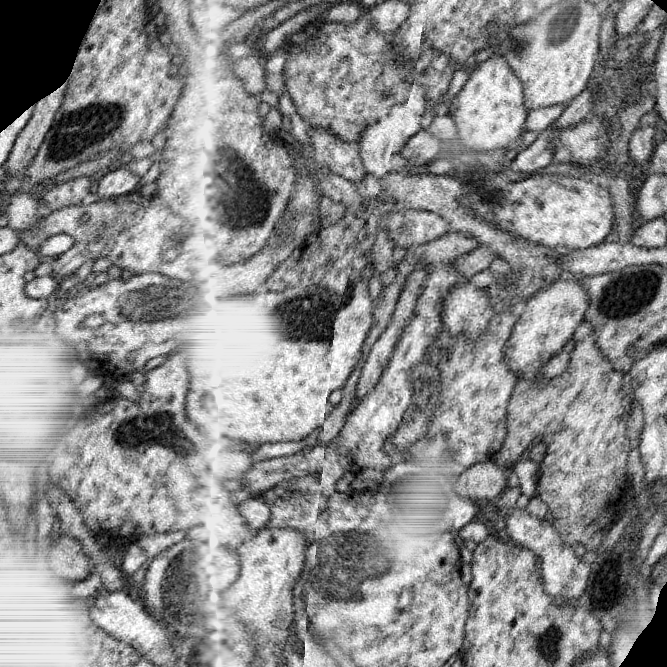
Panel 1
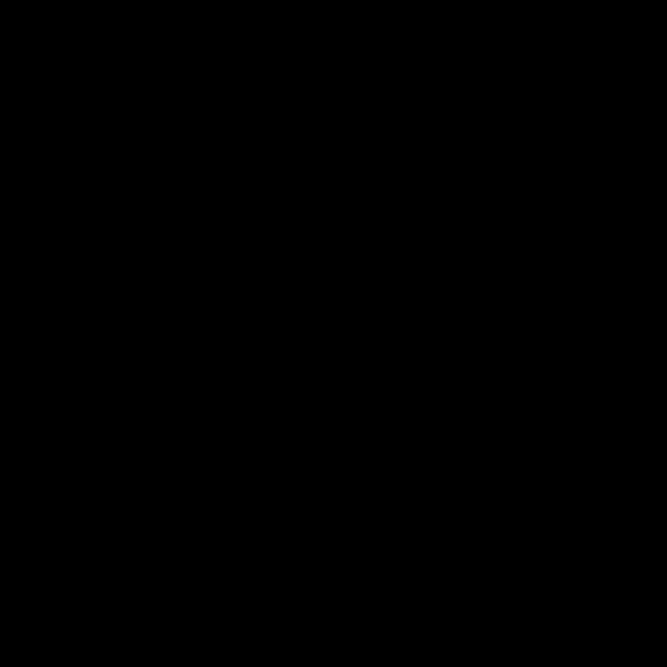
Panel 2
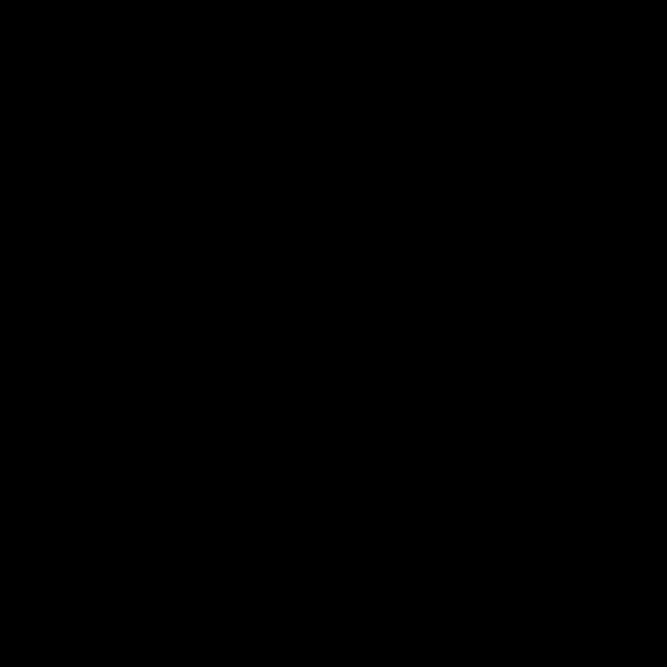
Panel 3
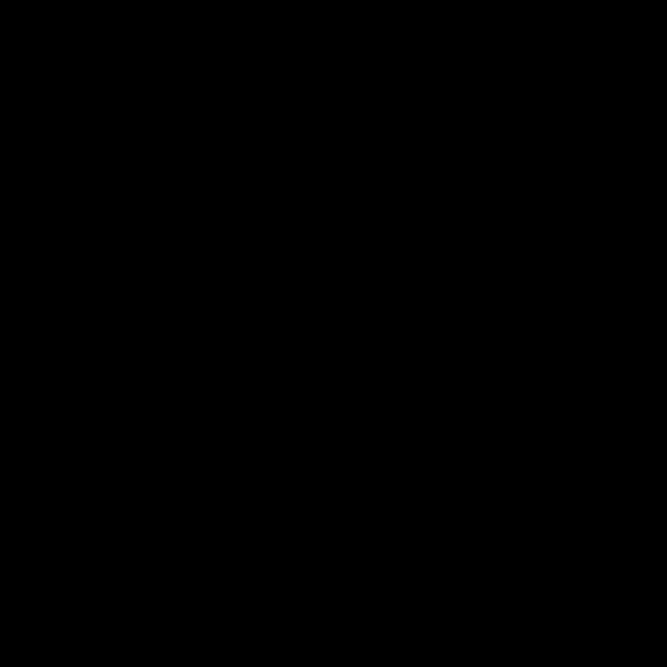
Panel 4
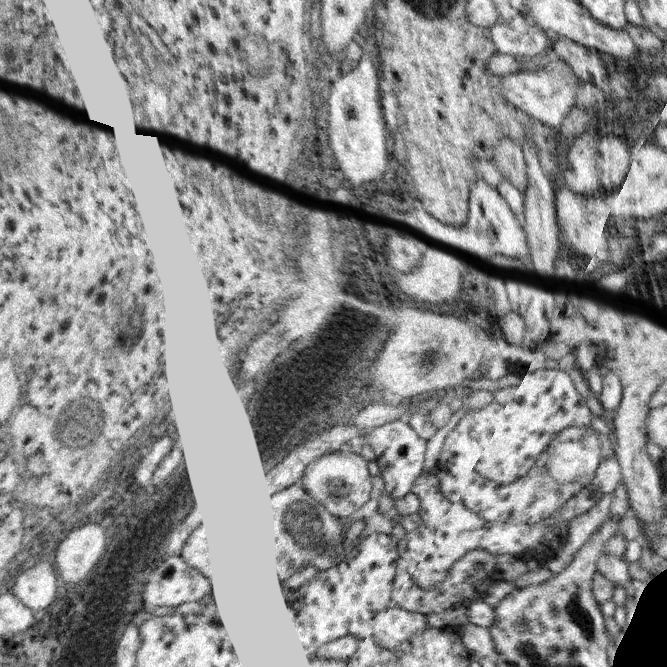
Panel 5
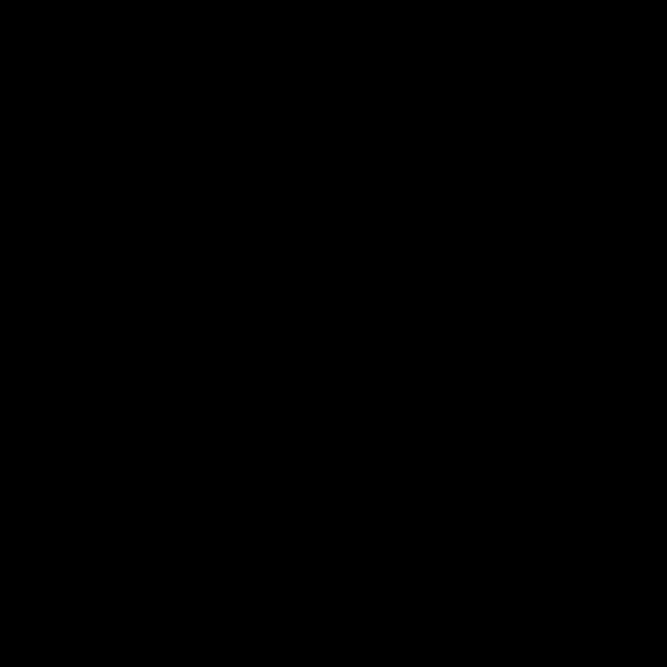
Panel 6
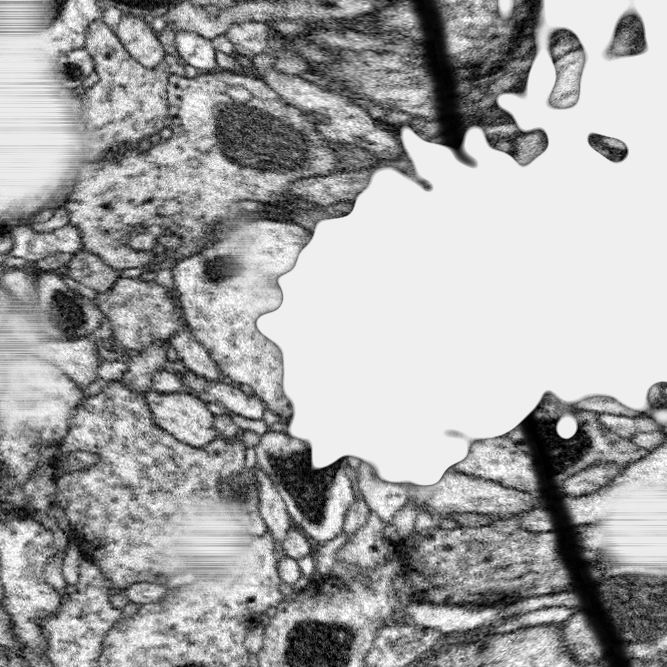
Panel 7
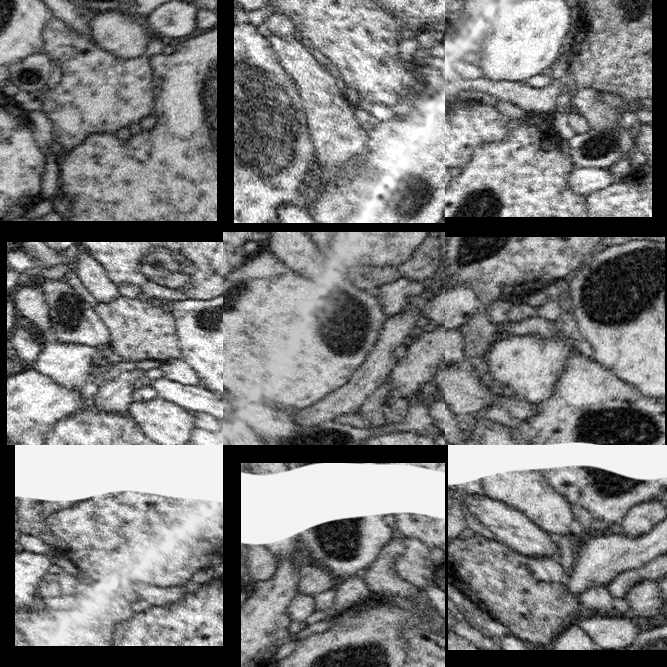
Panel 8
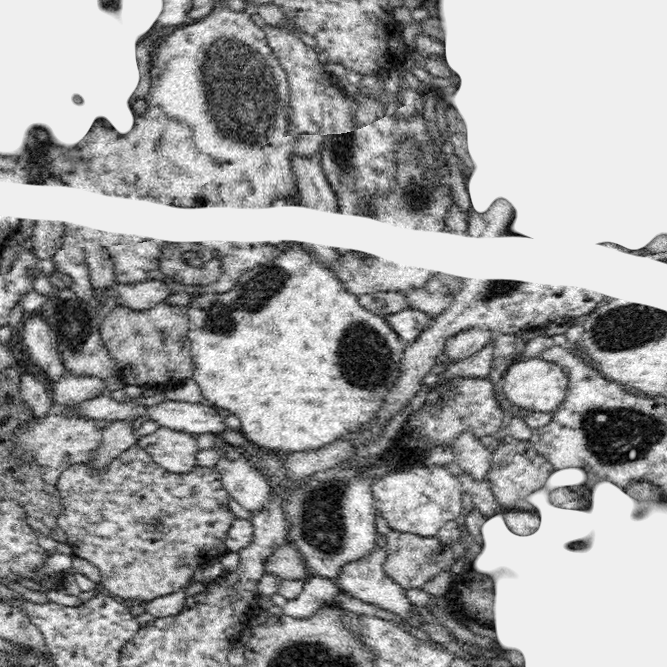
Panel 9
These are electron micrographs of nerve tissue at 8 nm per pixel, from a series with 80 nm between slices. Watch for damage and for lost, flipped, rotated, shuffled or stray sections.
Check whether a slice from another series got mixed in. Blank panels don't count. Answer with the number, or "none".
5

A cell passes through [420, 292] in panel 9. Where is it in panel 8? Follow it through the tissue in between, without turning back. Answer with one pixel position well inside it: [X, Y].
[424, 264]

